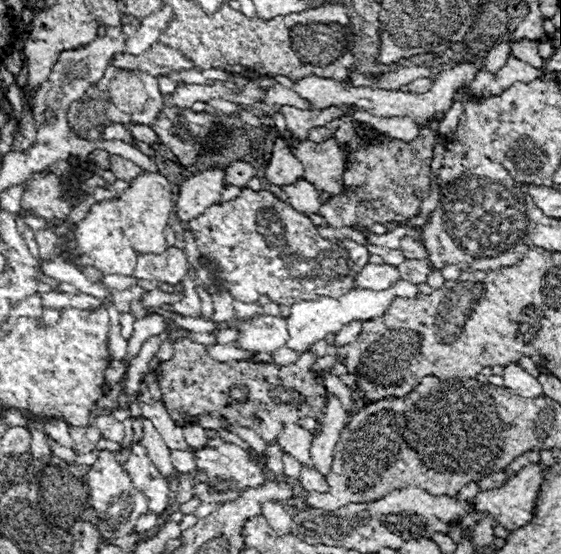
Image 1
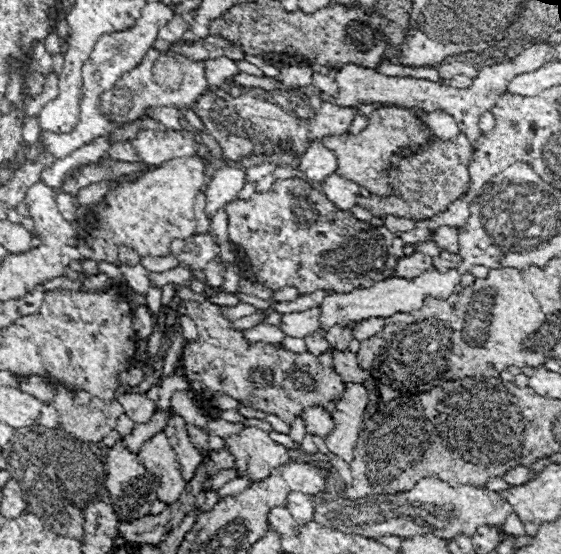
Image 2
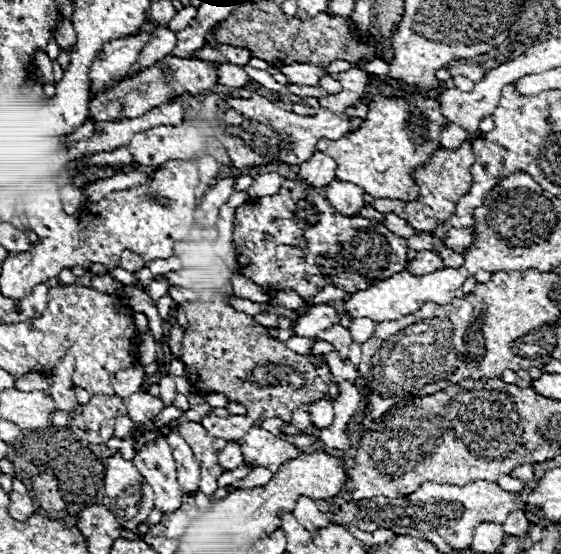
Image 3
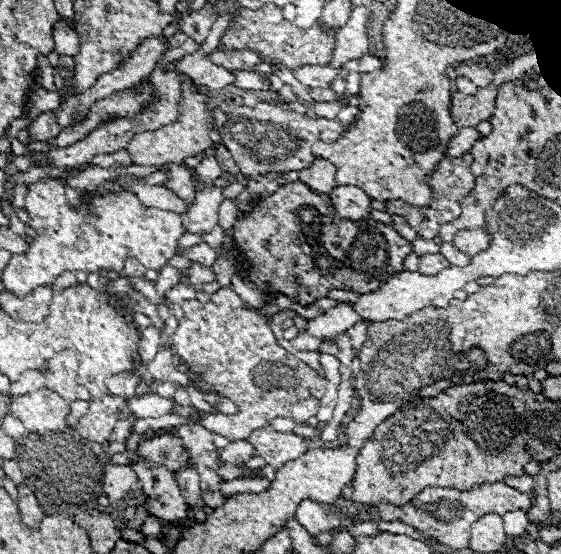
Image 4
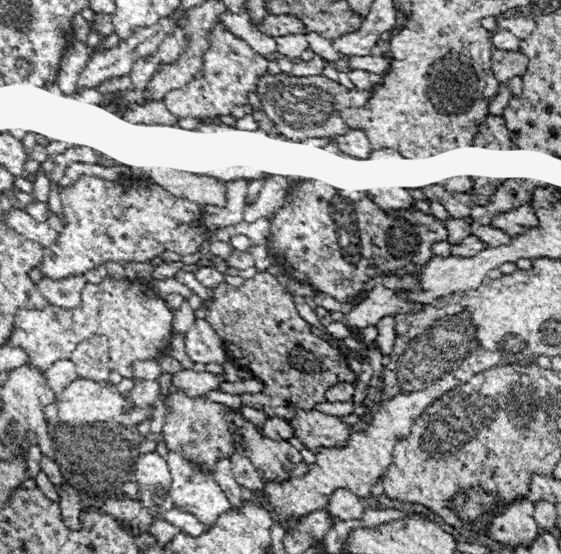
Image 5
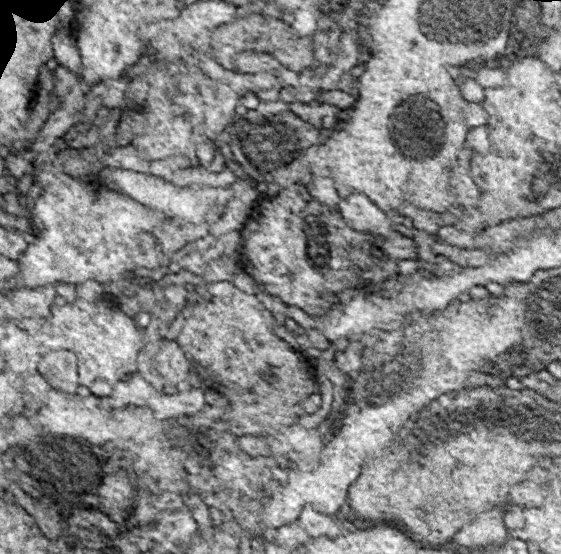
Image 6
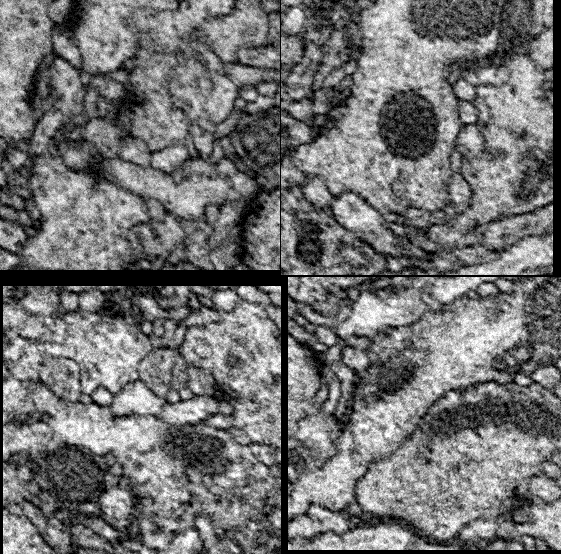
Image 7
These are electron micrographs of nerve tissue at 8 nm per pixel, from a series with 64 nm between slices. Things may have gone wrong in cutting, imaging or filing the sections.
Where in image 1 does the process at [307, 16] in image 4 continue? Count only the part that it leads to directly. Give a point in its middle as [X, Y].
[276, 2]

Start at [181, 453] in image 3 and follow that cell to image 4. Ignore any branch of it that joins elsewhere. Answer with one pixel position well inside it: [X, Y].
[189, 481]

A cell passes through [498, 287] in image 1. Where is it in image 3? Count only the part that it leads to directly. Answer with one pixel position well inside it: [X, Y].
[519, 320]

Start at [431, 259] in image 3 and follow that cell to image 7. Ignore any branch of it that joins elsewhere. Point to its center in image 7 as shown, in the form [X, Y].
[443, 262]

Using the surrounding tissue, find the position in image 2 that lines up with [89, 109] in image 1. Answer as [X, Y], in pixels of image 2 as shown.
[127, 87]

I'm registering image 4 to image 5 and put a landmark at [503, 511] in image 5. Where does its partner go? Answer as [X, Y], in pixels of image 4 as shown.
[472, 517]

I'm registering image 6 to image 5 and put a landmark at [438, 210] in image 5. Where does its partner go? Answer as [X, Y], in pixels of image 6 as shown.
[406, 226]

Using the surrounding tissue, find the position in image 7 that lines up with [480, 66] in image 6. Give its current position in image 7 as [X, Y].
[471, 63]

